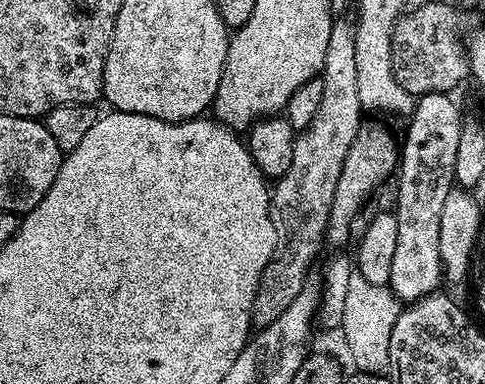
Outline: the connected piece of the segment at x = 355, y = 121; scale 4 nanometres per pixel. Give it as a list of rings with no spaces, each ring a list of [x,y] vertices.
[[[335,18],[332,37],[328,37],[328,57],[324,57],[324,69],[320,77],[324,81],[320,109],[316,109],[316,117],[312,117],[309,125],[295,138],[292,165],[288,165],[288,173],[276,180],[270,193],[270,219],[278,233],[278,245],[274,258],[260,277],[256,293],[252,323],[258,329],[272,325],[272,321],[276,321],[276,317],[280,317],[280,313],[284,313],[284,309],[288,309],[288,305],[296,301],[296,293],[300,293],[302,286],[308,282],[309,275],[306,274],[309,273],[318,250],[324,247],[328,217],[332,213],[332,197],[336,197],[336,183],[340,181],[340,169],[344,169],[344,157],[348,157],[348,149],[364,122],[364,108],[356,82],[356,37],[351,20]]]

